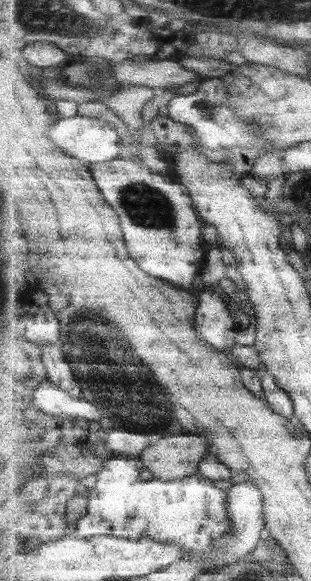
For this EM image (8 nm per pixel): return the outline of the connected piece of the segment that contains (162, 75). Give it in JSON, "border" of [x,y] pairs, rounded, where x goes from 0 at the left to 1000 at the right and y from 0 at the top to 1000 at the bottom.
{"border":[[[498,100],[469,107],[408,103],[363,108],[363,127],[383,141],[412,148],[453,146],[508,157],[553,155],[556,150],[595,148],[653,134],[646,127],[601,120],[576,103],[508,105]]]}

